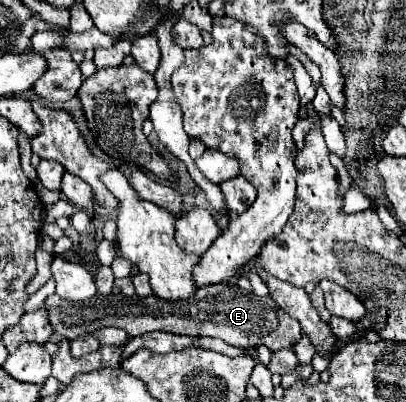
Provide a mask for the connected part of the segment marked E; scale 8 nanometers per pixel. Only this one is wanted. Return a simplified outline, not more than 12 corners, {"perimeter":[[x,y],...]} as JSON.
{"perimeter":[[238,281],[190,299],[46,299],[56,333],[100,327],[294,347],[300,323]]}

